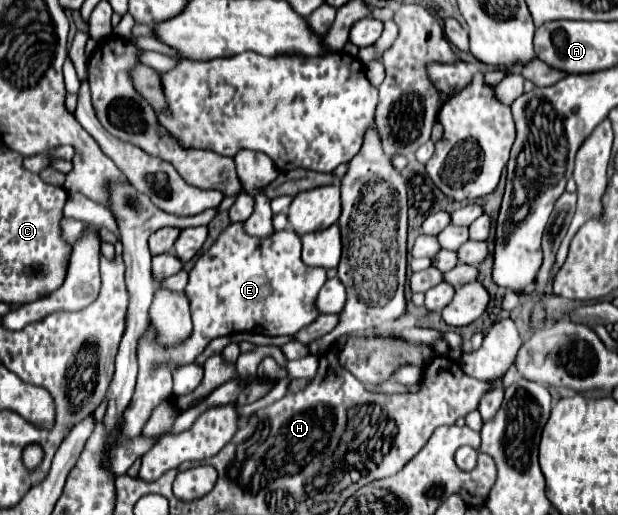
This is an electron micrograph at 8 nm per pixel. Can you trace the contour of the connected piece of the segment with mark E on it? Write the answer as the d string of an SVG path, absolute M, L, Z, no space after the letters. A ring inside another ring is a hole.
M242 224L228 226L190 270L186 296L192 310L192 336L178 348L162 348L154 344L152 328L142 336L138 346L138 382L132 404L124 410L120 436L138 436L142 432L152 408L162 398L172 396L172 372L178 364L192 364L210 340L234 332L286 336L310 326L320 316L320 312L316 312L316 296L324 286L324 280L324 268L308 268L300 260L300 236L294 230L286 228L260 240L246 236Z

